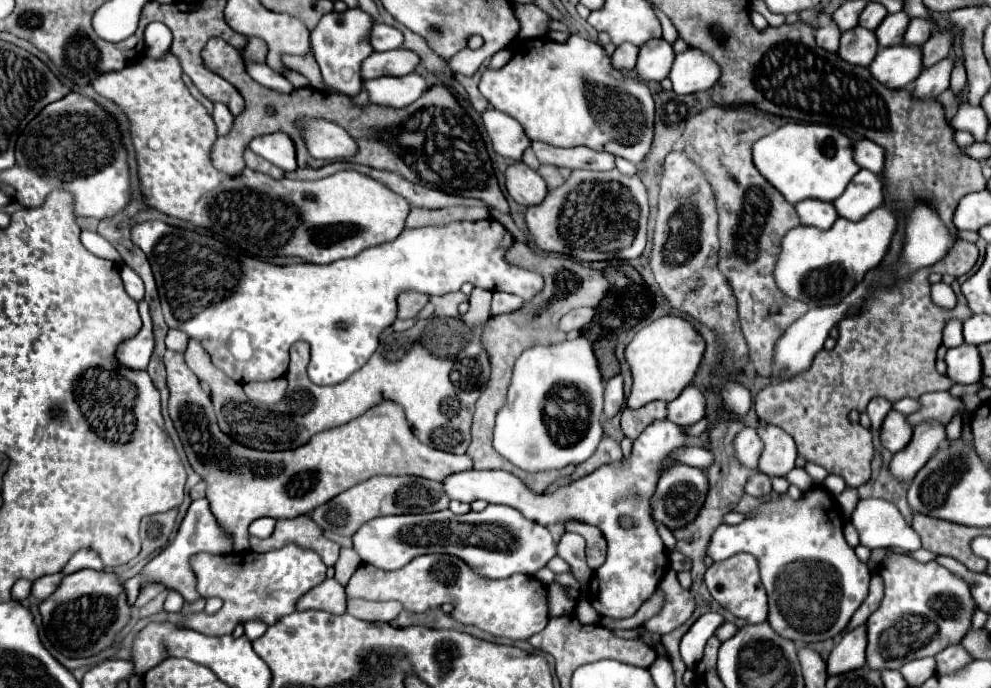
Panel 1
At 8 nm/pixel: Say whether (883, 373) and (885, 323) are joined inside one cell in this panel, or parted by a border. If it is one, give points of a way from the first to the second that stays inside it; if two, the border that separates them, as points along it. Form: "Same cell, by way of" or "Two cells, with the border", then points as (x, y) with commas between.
Same cell, by way of (891, 364)

